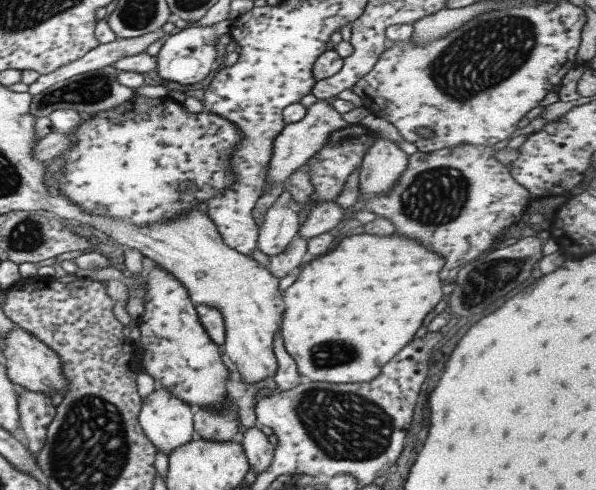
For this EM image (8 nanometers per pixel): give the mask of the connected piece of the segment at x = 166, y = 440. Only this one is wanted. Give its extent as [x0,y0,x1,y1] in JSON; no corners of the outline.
[139,386,194,456]

